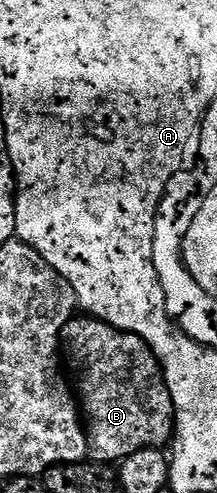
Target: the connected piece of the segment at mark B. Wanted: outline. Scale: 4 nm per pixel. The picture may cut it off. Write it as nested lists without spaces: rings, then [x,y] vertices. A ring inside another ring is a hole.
[[[76,315],[66,323],[60,333],[63,356],[69,374],[80,377],[78,401],[82,406],[82,417],[88,435],[88,457],[96,463],[119,463],[134,451],[158,449],[167,446],[176,428],[174,399],[164,381],[164,368],[152,353],[152,348],[138,335],[116,329],[91,315]]]

